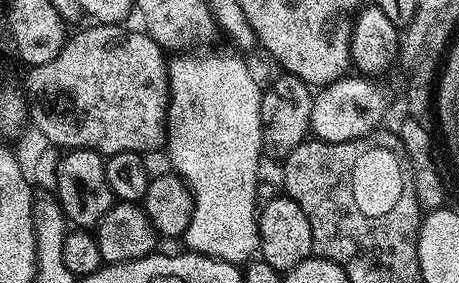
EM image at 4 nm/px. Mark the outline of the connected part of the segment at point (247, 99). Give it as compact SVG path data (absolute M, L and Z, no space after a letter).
M208 52L205 56L186 56L190 54L176 54L176 56L167 61L167 75L168 75L168 123L166 125L166 153L168 152L168 160L172 163L171 171L175 173L175 175L179 176L181 180L187 184L190 191L192 191L192 201L194 202L194 210L192 211L192 217L190 218L190 226L186 229L183 234L182 240L183 243L186 242L188 244L187 247L191 249L191 251L198 252L202 256L212 256L215 260L225 260L226 262L230 262L231 264L235 264L237 266L243 265L245 262L251 261L253 257L257 255L258 249L260 247L260 226L258 223L258 200L256 204L256 159L261 159L262 149L264 147L264 135L262 134L262 130L260 129L260 96L258 95L258 88L256 92L256 80L252 77L252 72L247 68L246 65L243 64L242 61L239 60L241 57L239 55L236 56L219 56L216 52Z

